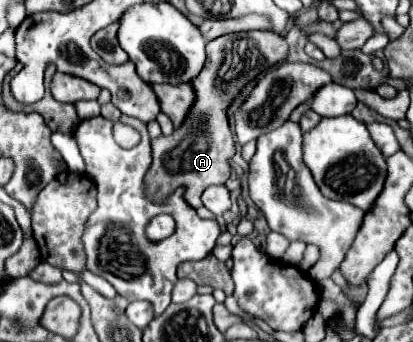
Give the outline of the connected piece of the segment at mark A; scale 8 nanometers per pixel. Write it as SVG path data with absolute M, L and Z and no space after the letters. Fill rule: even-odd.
M244 31L222 35L206 45L208 63L204 71L192 81L196 91L196 103L188 115L188 121L176 129L170 137L160 135L152 141L152 167L146 173L146 193L150 199L160 201L168 197L176 187L184 187L184 199L198 209L200 195L210 185L224 185L230 177L230 159L234 155L234 139L226 119L228 103L238 95L238 91L270 69L272 65L280 63L288 55L288 45L284 37L272 31ZM240 39L240 61L226 61L228 47Z

